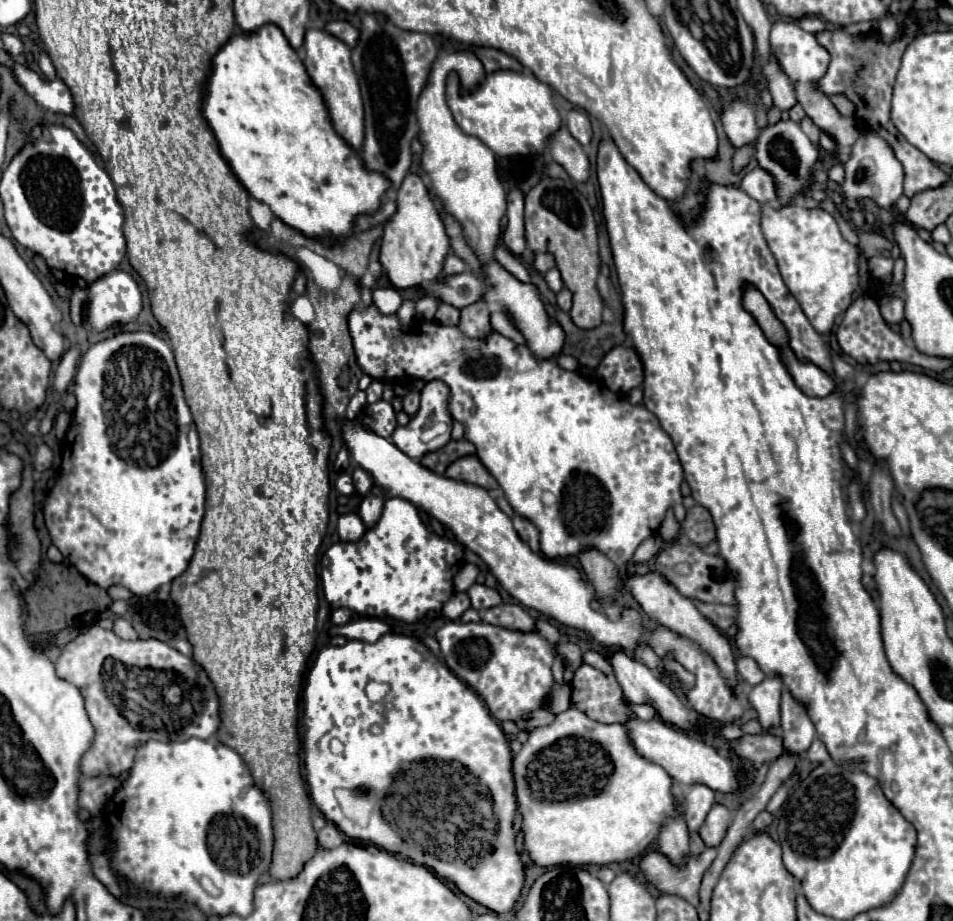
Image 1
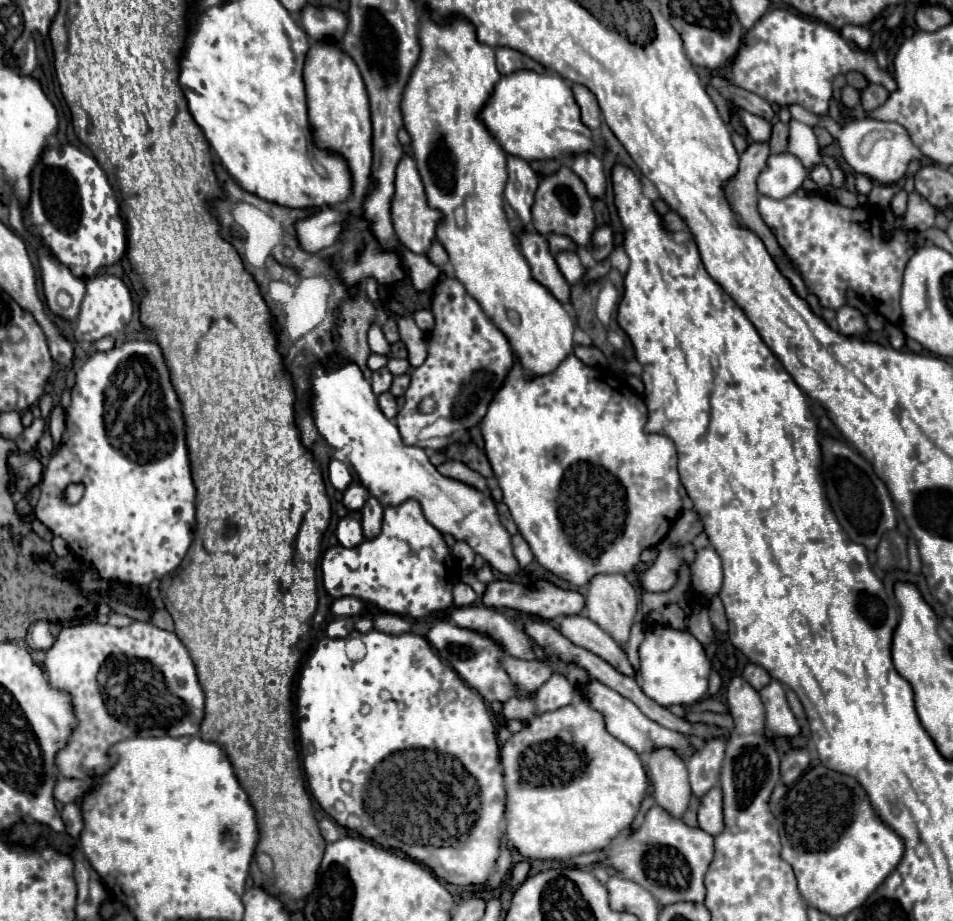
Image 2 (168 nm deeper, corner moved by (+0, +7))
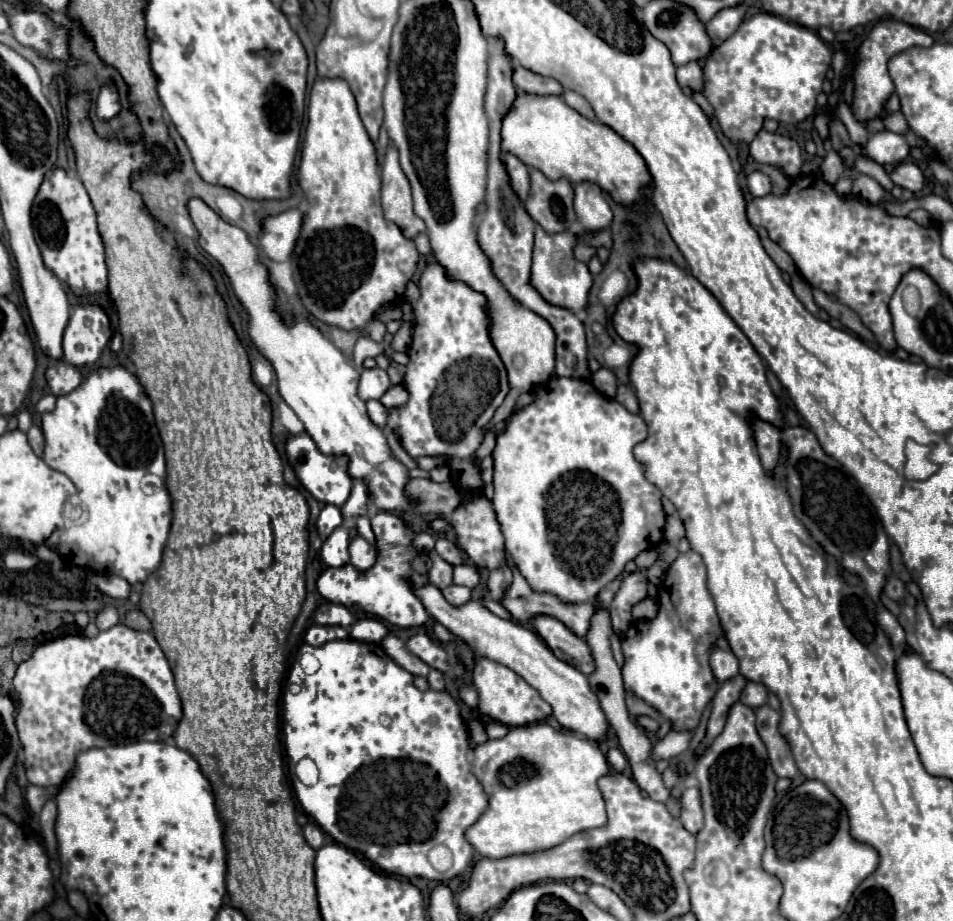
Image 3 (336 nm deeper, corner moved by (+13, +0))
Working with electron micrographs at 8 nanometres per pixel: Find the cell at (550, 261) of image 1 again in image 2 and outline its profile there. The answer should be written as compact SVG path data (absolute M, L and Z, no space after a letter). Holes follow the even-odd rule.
M549 234L549 236L547 236L547 240L549 240L549 250L551 250L553 254L559 254L561 250L569 250L569 252L577 250L575 242L573 242L573 240L569 240L567 236L559 236L559 234Z

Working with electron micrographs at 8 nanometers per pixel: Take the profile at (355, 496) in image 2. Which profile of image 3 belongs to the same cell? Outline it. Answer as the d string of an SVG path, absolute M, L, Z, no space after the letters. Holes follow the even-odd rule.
M326 505L326 507L320 511L318 521L316 521L318 537L320 537L322 541L326 541L326 539L330 537L330 533L332 533L338 525L342 525L342 513L340 513L340 509L334 507L334 505Z

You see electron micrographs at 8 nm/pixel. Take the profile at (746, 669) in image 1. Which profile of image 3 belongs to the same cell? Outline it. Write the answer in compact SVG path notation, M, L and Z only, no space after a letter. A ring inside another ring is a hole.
M748 681L748 685L744 687L742 695L740 695L740 701L752 709L756 707L762 707L766 703L766 695L764 695L764 685L760 683L754 683L754 681Z

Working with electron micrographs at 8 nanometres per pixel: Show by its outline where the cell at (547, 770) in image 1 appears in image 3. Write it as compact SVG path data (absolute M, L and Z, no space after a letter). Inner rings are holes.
M534 723L528 727L512 727L506 737L490 739L482 745L476 745L470 753L470 759L472 773L476 775L488 797L488 809L474 825L466 829L466 839L482 857L502 859L508 855L550 849L560 845L574 833L602 827L606 823L604 799L596 781L606 775L610 767L598 745L588 739L558 733L548 723Z

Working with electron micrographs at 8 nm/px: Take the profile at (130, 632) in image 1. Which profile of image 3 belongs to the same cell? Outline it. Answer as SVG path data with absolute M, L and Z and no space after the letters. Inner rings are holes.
M104 605L104 607L98 611L96 625L98 625L100 631L106 631L106 629L118 625L118 623L120 623L120 615L118 615L118 611L116 611L114 605Z

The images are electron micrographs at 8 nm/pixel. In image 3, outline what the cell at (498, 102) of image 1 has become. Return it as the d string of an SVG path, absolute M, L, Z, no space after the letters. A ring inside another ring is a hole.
M518 91L514 107L502 123L502 151L514 153L528 167L540 169L548 179L564 177L570 183L596 183L624 207L636 205L644 197L642 189L652 185L644 157L632 143L616 135L608 125L584 119L556 95L542 97Z

